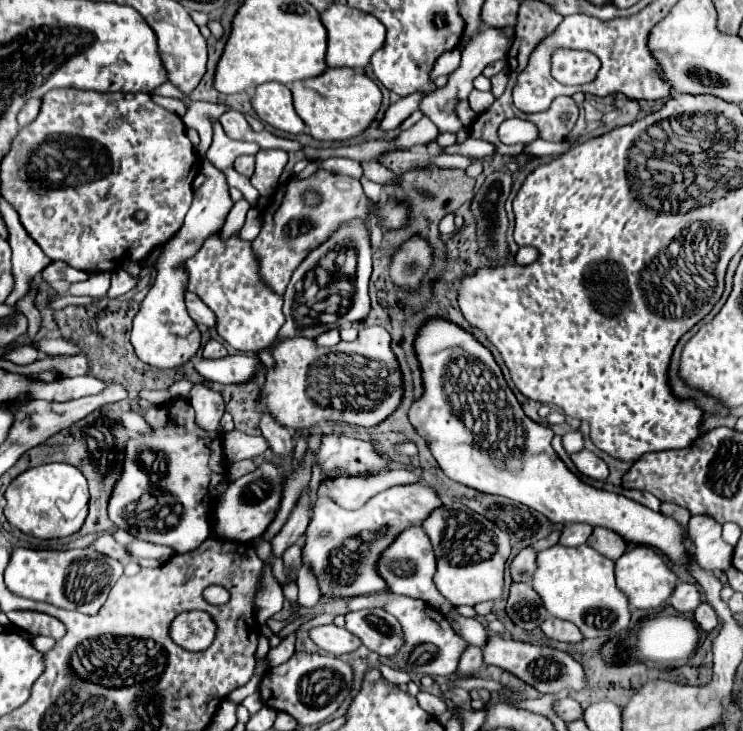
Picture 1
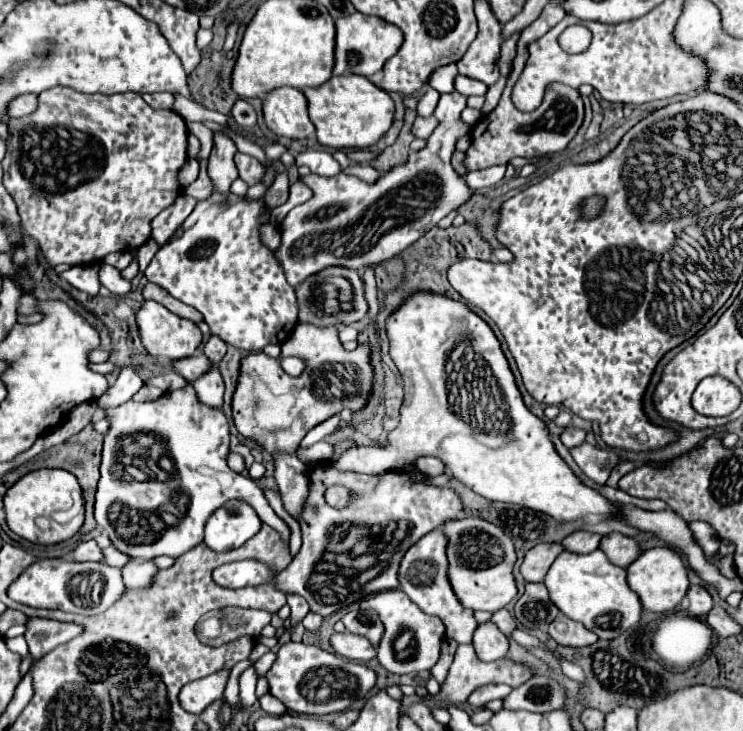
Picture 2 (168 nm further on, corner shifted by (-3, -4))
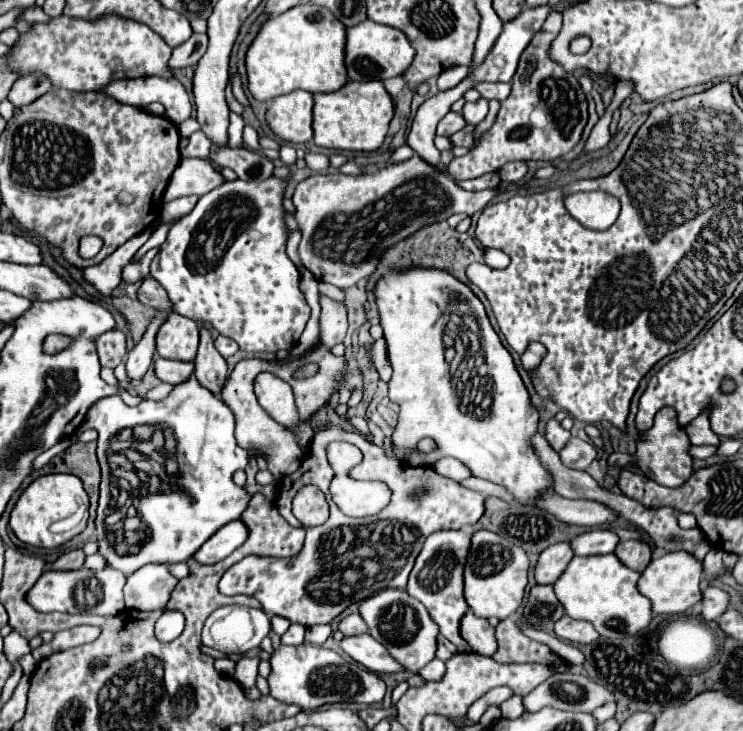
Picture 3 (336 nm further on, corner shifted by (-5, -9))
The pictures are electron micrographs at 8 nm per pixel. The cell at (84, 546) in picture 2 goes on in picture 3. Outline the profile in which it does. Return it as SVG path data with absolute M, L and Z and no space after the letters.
M73 549L73 551L69 551L69 553L63 553L63 555L51 565L51 569L53 569L53 571L81 569L81 567L83 567L83 559L85 559L83 551L81 551L81 549Z

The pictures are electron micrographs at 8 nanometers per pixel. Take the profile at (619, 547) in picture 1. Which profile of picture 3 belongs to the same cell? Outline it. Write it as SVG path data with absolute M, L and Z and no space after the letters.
M623 541L617 545L615 555L633 571L643 571L651 561L651 547L645 541Z

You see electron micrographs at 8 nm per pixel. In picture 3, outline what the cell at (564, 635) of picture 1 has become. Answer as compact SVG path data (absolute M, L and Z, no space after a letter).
M567 615L555 623L555 633L559 639L573 643L593 643L599 639L599 633L589 621L577 621Z

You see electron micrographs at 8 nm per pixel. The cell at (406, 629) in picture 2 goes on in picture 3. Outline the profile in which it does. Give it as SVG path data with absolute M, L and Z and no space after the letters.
M385 589L359 605L359 613L365 619L369 633L387 647L387 651L411 673L417 673L435 657L439 627L429 617L425 605L413 599L405 589Z

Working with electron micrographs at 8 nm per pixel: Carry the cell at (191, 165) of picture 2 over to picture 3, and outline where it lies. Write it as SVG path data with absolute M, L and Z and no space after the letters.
M181 159L181 163L177 165L177 169L173 171L173 175L169 179L169 187L163 191L163 203L177 199L177 197L183 197L183 195L201 197L201 195L209 193L211 189L219 187L223 181L225 181L223 175L219 171L215 171L215 167L207 159Z

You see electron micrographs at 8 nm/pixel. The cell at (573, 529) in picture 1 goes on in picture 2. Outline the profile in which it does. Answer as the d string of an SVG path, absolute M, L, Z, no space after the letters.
M573 532L567 538L563 538L563 548L575 554L587 554L593 552L599 546L601 536L599 534L591 534L591 532Z

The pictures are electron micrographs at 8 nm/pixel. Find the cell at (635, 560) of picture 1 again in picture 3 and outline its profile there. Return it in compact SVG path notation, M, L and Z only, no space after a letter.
M687 551L663 553L655 557L649 567L641 573L637 587L641 595L645 595L653 603L653 615L681 615L701 601L701 571L701 561L689 555Z

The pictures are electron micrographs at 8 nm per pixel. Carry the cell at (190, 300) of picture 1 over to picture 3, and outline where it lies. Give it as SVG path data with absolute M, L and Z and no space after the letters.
M151 275L143 279L141 289L137 291L137 297L141 297L143 305L149 305L157 311L171 311L171 301L167 297L167 291Z

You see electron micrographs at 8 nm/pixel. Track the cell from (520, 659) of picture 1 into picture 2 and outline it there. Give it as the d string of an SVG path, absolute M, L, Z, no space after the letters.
M491 622L479 624L473 636L473 646L483 662L495 662L497 658L505 658L509 652L509 638Z

